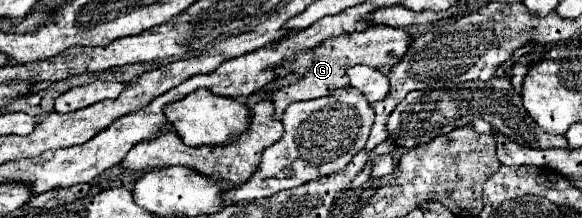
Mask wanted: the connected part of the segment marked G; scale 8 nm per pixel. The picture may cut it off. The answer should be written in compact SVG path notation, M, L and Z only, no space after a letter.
M370 26L364 32L352 32L352 34L342 34L330 40L324 40L318 48L310 50L310 52L302 52L300 56L296 56L294 62L290 64L282 64L280 68L276 68L276 72L280 76L286 76L288 72L300 72L302 78L286 88L274 90L270 94L270 98L274 100L274 118L282 118L284 116L284 108L292 102L298 100L312 100L312 98L322 98L328 96L330 92L338 90L338 88L348 88L348 68L356 66L356 64L364 64L370 68L376 68L384 74L388 74L398 62L400 56L404 56L404 52L408 52L410 44L412 44L412 36L402 30L402 28L392 28L392 26Z

